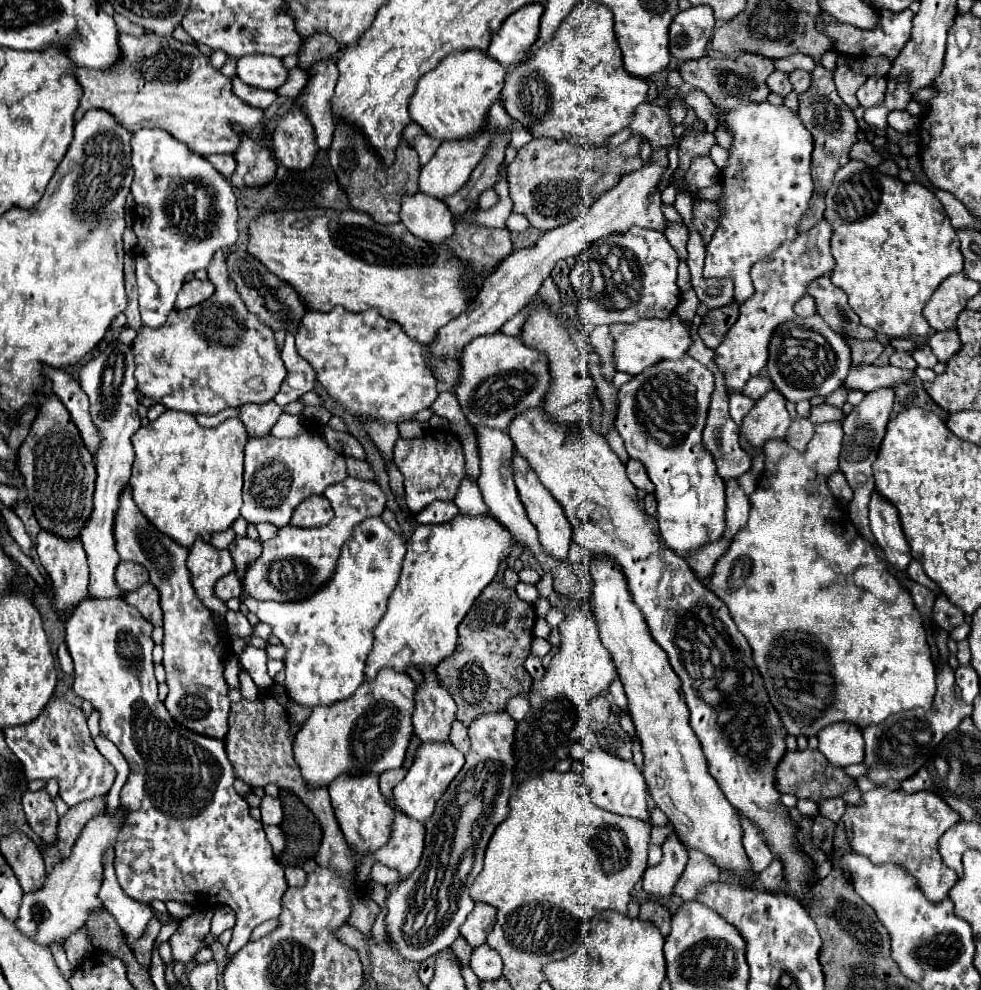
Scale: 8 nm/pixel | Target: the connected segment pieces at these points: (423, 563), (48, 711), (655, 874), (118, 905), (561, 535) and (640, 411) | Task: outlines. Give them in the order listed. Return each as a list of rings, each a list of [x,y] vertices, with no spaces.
[[[456,514],[450,522],[444,524],[418,524],[408,542],[398,584],[392,596],[388,598],[388,610],[380,620],[380,626],[376,628],[376,646],[368,656],[368,670],[364,670],[366,680],[372,680],[374,674],[386,666],[404,672],[406,666],[412,662],[418,670],[422,670],[426,666],[436,666],[442,658],[452,654],[456,648],[458,624],[468,614],[470,606],[480,596],[480,592],[496,578],[500,564],[510,556],[516,544],[518,542],[512,538],[510,530],[496,522],[492,514]]]
[[[50,702],[34,722],[26,726],[6,728],[4,736],[8,748],[24,764],[26,778],[56,778],[60,784],[60,798],[68,806],[76,806],[92,798],[104,798],[116,780],[114,766],[98,752],[90,736],[84,710],[68,702]]]
[[[674,832],[662,844],[662,852],[662,862],[644,872],[644,890],[656,900],[672,894],[672,888],[688,862],[688,850]]]
[[[108,850],[104,856],[104,888],[100,890],[100,896],[104,898],[106,910],[116,918],[118,926],[122,928],[126,944],[132,948],[140,936],[144,936],[144,930],[152,918],[156,918],[156,912],[152,906],[140,904],[132,898],[128,898],[122,890],[120,884],[116,882],[114,874],[114,850]]]
[[[514,454],[514,482],[516,482],[516,488],[518,488],[518,494],[520,494],[520,500],[526,508],[526,514],[528,514],[528,520],[536,526],[538,530],[538,538],[540,538],[540,544],[544,548],[546,554],[550,554],[552,558],[558,558],[558,560],[566,560],[568,558],[568,550],[570,550],[570,542],[572,542],[572,526],[568,522],[568,518],[564,516],[564,510],[562,506],[554,500],[554,496],[542,486],[542,482],[538,480],[536,472],[528,466],[528,462],[520,456],[520,454]]]
[[[682,358],[680,362],[660,362],[652,370],[634,376],[618,390],[618,414],[616,430],[624,438],[630,458],[640,460],[650,480],[654,482],[654,496],[658,500],[658,526],[662,540],[680,558],[692,556],[696,550],[722,538],[726,520],[726,488],[718,476],[714,458],[702,446],[702,430],[706,426],[706,414],[710,406],[710,394],[714,392],[714,374],[696,362],[694,358]]]

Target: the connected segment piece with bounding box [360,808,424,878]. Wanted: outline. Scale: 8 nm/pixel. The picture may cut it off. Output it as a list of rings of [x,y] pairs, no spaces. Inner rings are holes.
[[[394,808],[394,822],[388,844],[376,850],[372,858],[364,860],[364,864],[360,866],[360,874],[368,872],[372,862],[378,860],[390,868],[396,868],[400,876],[406,878],[418,866],[422,850],[424,850],[424,824]]]

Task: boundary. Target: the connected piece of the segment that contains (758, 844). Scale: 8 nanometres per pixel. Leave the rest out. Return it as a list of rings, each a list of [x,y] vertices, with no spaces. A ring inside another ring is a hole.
[[[754,826],[744,828],[744,846],[748,848],[748,858],[752,858],[752,868],[756,872],[762,872],[774,860],[762,834],[758,830],[754,830]]]

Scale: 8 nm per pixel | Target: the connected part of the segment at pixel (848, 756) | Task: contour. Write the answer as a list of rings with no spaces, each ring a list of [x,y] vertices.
[[[836,722],[820,730],[818,740],[818,750],[828,758],[828,762],[832,762],[832,766],[842,768],[848,764],[860,764],[864,760],[864,738],[858,726]]]

